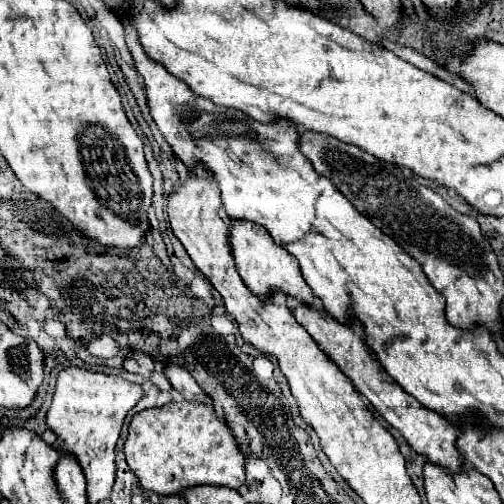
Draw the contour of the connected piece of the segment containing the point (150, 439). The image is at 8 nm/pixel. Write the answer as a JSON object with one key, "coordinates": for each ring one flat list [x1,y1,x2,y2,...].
{"coordinates":[[167,403,163,407,147,409,137,413,129,425,129,437,125,441,125,457,127,465,139,479,139,487,147,493,157,495,181,495,185,489,199,487,199,485,225,485,231,489,239,489,245,483,245,459,239,453,237,441,231,429,215,417,211,405,205,403]]}

